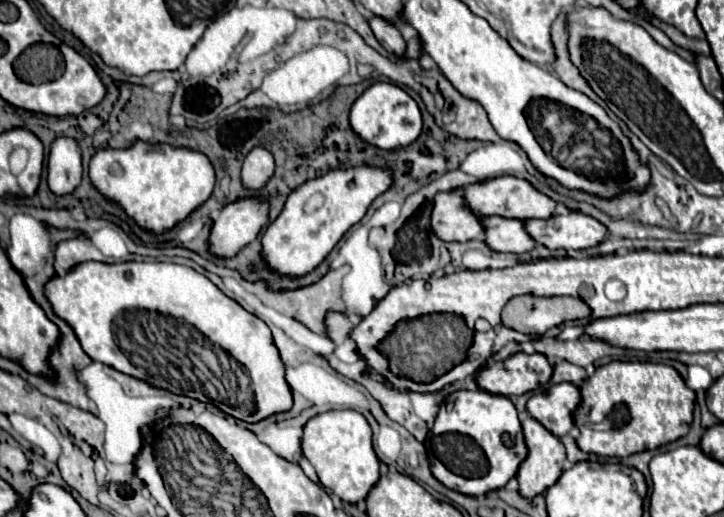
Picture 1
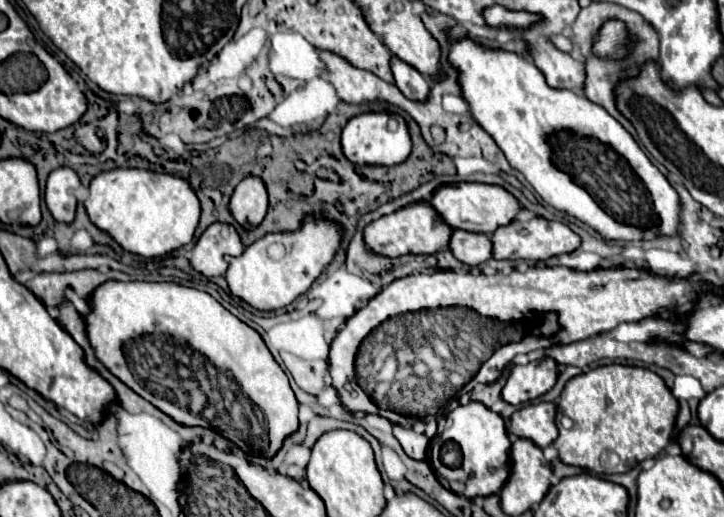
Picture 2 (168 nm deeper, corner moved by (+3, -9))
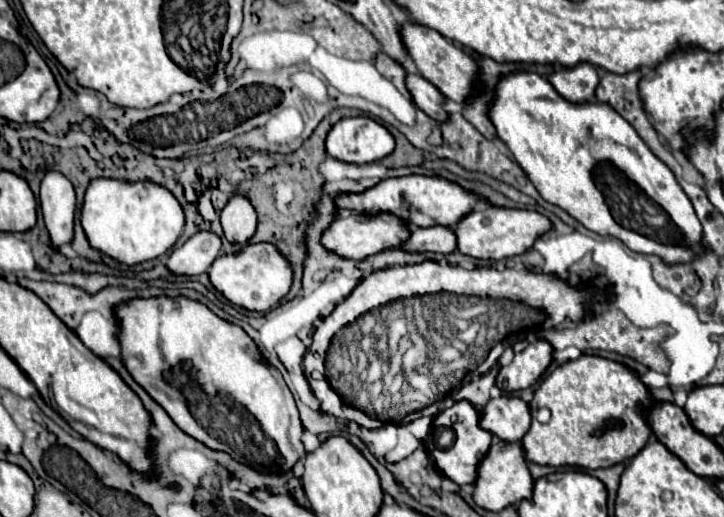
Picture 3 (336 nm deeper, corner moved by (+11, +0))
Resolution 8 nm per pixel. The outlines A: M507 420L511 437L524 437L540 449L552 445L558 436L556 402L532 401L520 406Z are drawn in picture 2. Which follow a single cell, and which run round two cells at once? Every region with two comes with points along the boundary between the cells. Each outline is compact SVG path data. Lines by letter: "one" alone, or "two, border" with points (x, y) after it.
A: one

